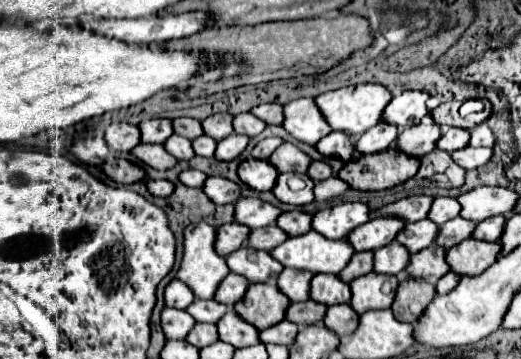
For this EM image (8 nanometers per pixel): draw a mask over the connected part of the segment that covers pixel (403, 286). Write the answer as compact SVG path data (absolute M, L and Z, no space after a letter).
M404 279L398 285L398 293L392 305L394 317L398 317L398 321L404 323L414 323L418 321L418 317L424 315L426 307L430 305L430 301L434 299L436 289L434 285L420 281L420 279Z

